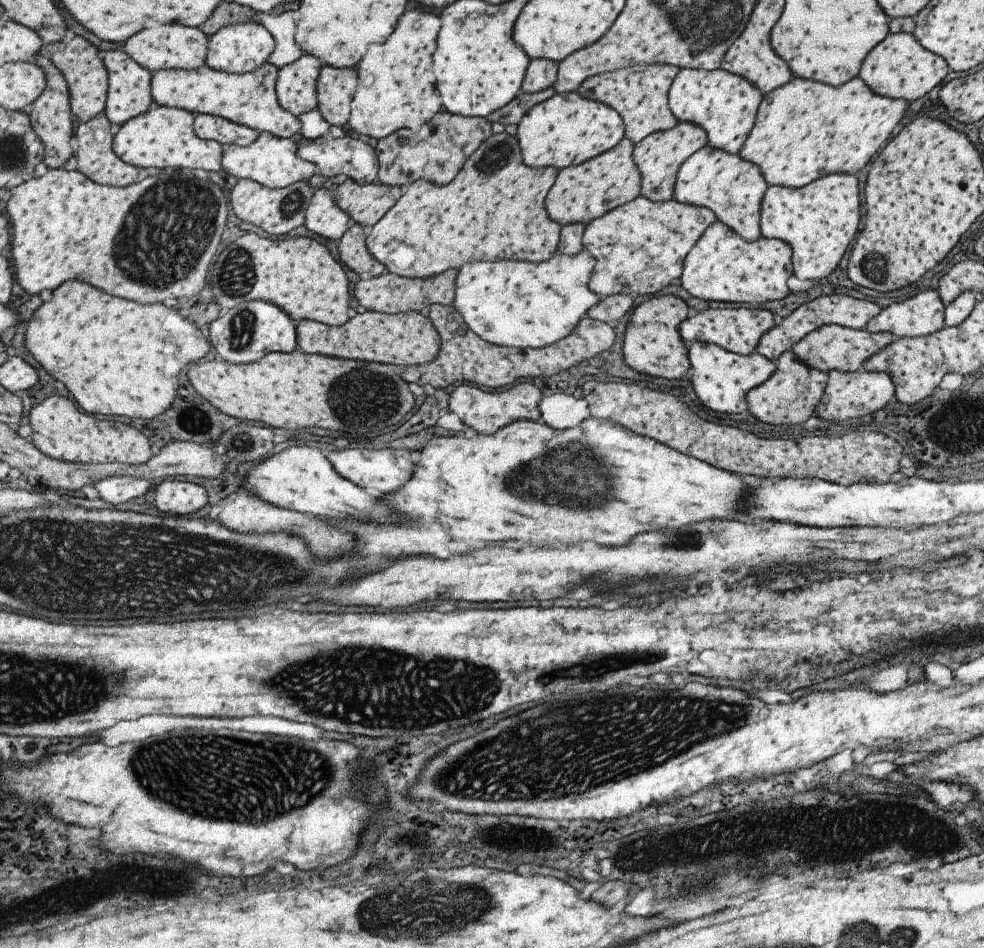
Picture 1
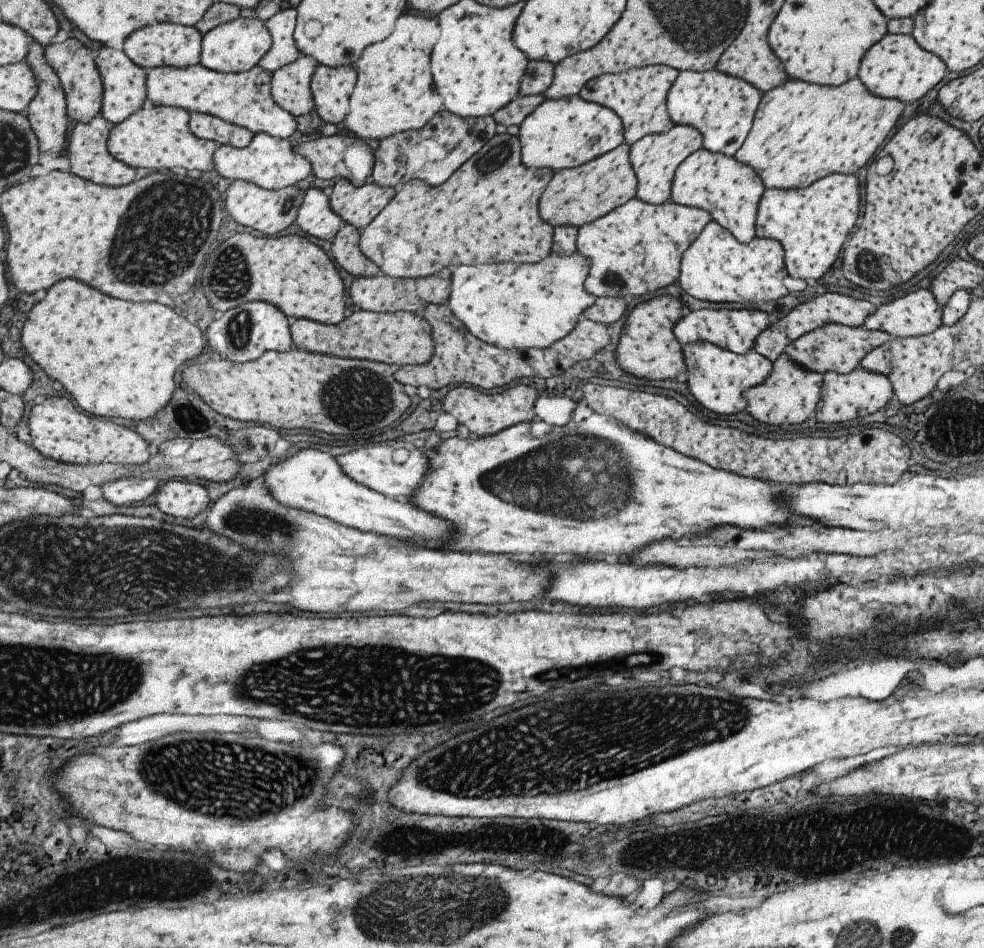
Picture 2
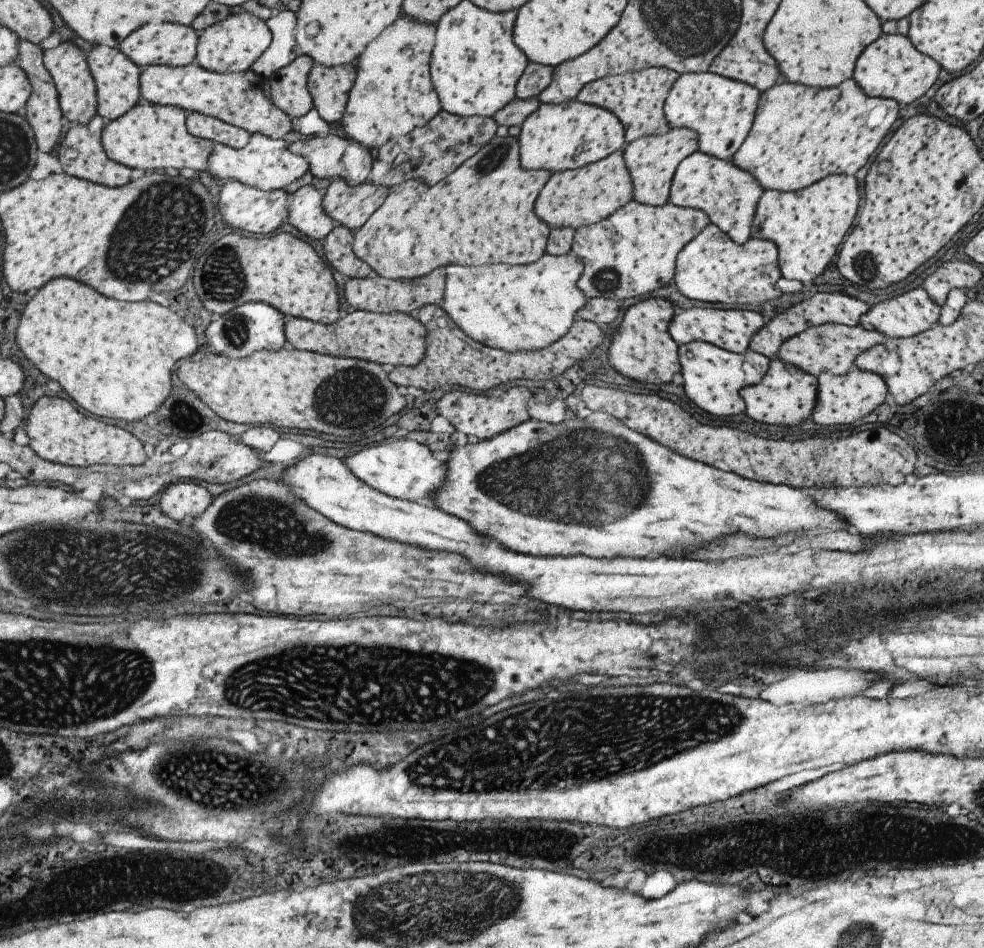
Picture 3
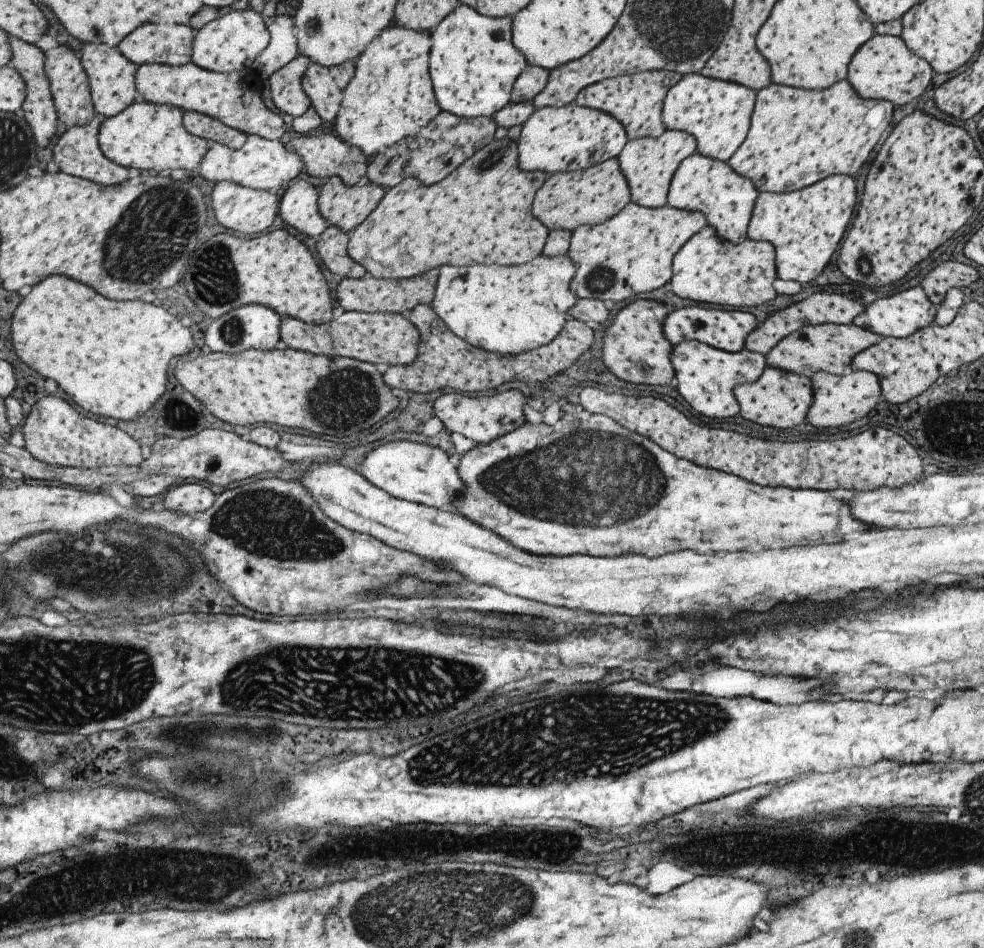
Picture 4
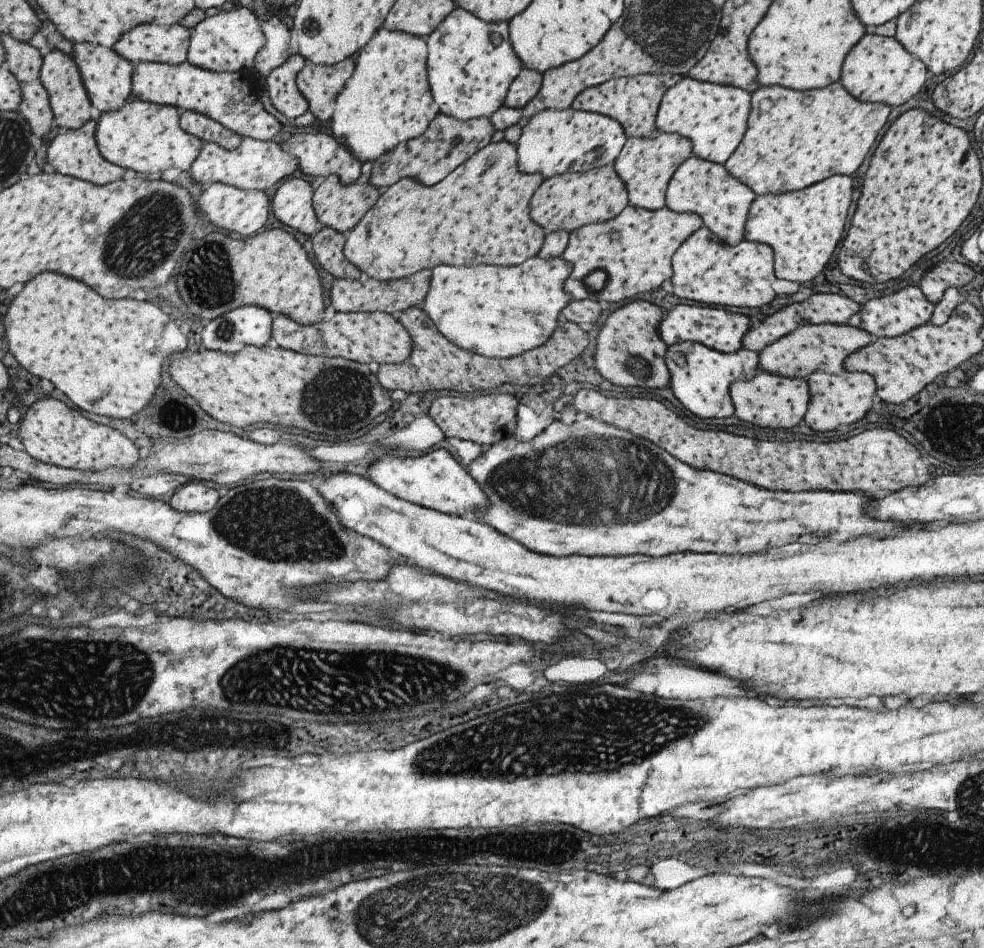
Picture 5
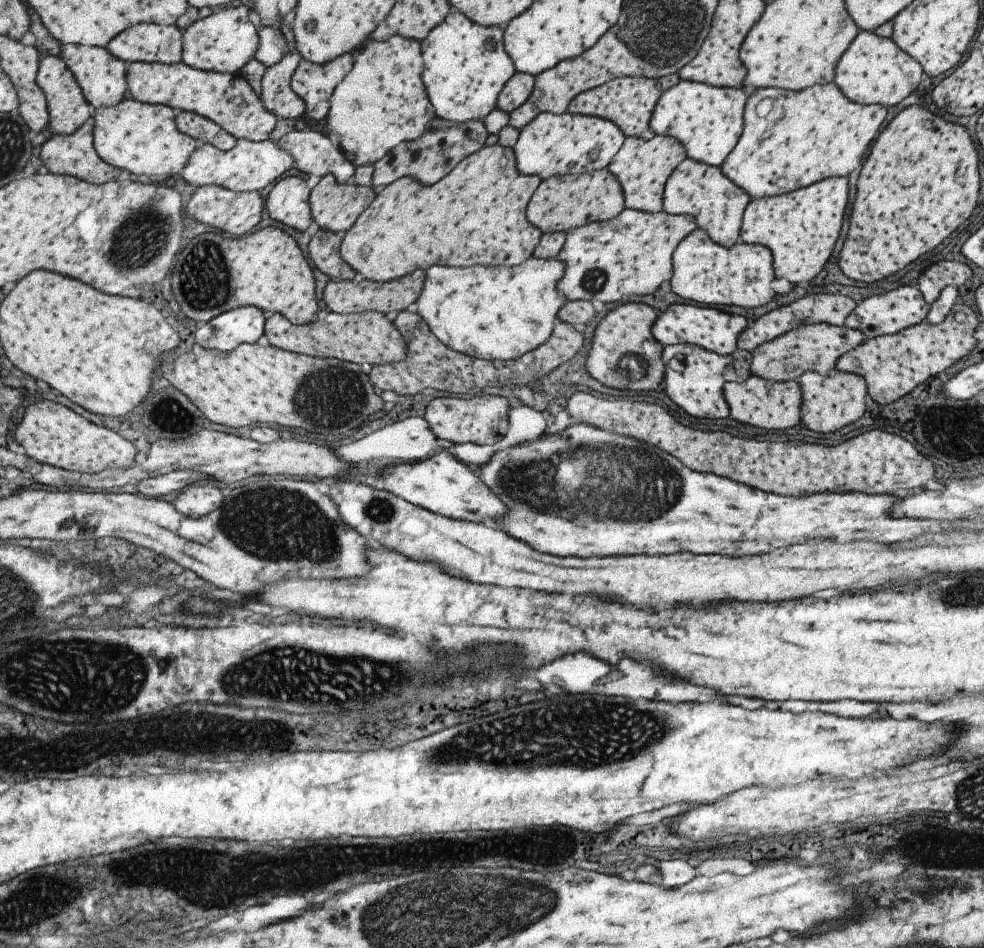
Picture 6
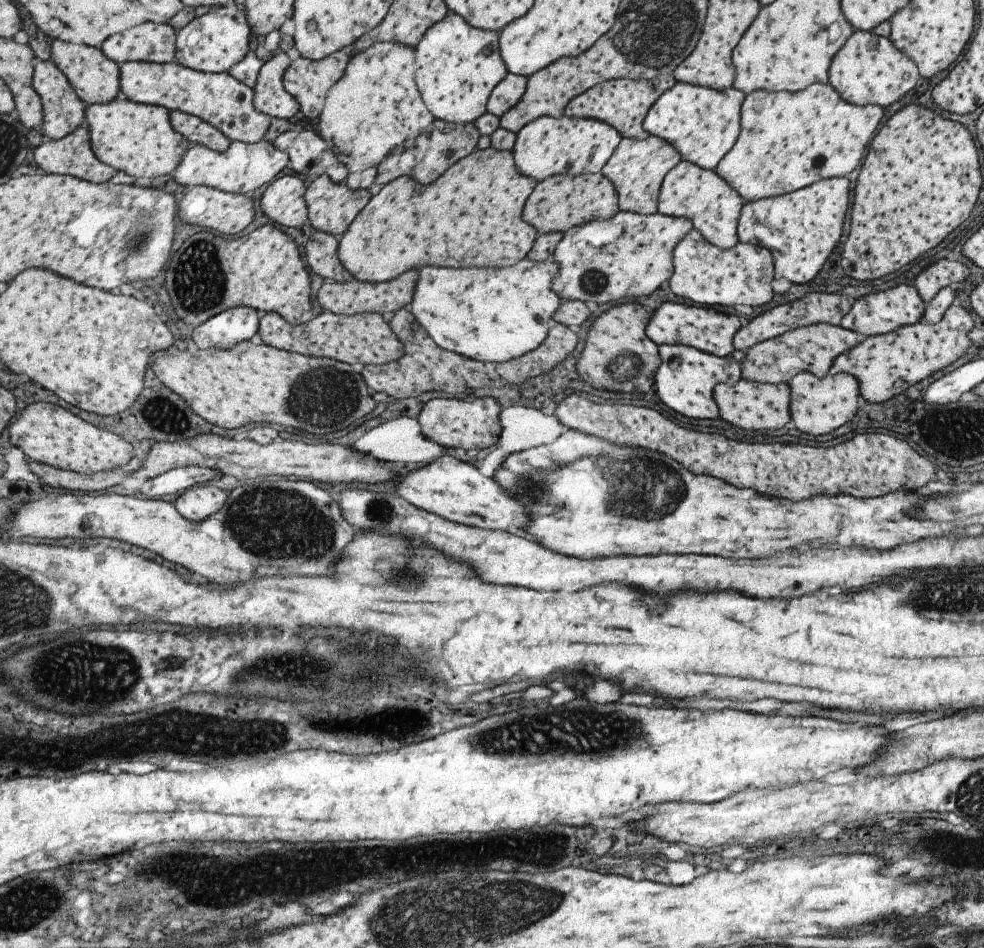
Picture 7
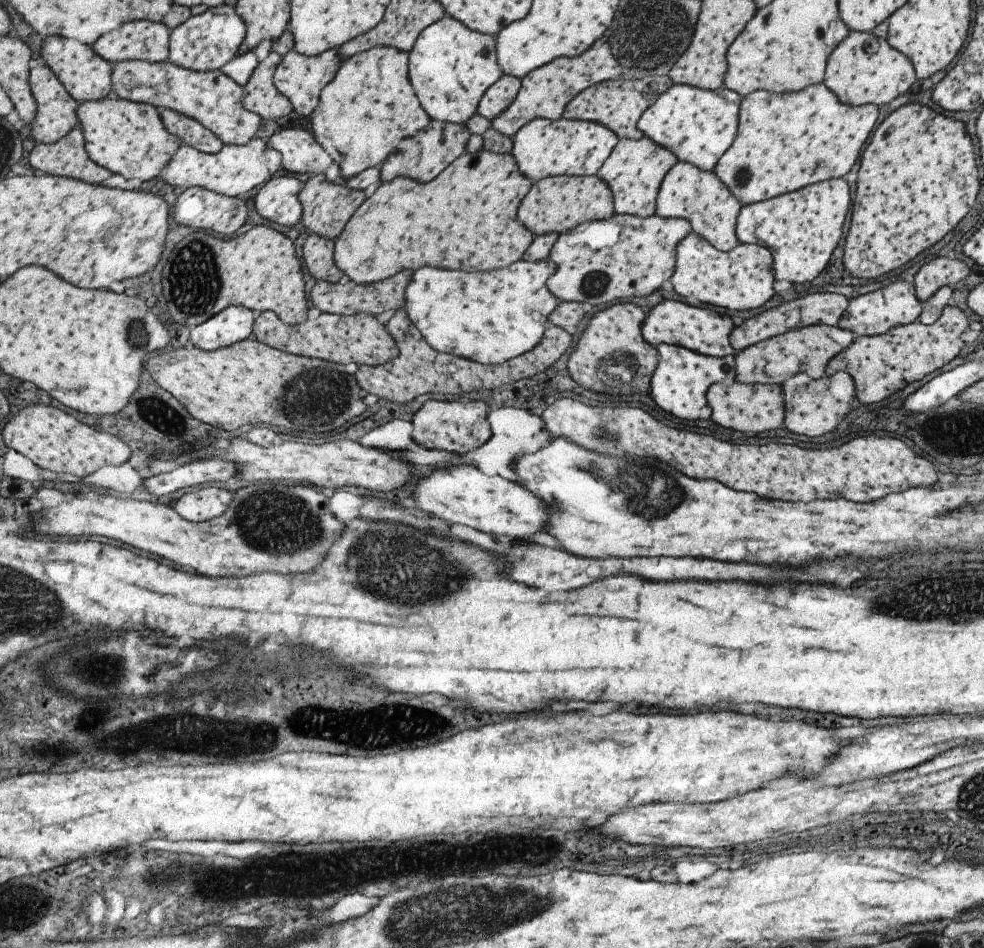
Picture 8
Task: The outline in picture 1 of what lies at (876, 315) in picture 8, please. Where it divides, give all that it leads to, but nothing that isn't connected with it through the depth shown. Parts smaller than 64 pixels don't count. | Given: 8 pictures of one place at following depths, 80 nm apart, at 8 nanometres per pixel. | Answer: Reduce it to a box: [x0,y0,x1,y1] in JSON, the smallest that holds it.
[866,290,944,338]

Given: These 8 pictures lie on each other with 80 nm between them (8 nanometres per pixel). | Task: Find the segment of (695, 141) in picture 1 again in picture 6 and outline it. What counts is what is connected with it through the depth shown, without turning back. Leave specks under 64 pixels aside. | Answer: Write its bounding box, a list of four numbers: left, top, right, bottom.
[606,136,686,213]

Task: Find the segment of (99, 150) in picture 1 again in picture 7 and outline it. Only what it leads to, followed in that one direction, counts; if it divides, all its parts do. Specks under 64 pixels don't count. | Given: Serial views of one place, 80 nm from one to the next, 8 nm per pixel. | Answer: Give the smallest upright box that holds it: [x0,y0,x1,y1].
[34,123,119,183]

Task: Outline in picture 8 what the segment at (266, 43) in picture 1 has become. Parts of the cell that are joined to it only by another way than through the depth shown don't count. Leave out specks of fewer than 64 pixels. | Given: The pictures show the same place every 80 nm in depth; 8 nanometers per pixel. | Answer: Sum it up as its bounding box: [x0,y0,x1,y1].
[166,3,244,71]

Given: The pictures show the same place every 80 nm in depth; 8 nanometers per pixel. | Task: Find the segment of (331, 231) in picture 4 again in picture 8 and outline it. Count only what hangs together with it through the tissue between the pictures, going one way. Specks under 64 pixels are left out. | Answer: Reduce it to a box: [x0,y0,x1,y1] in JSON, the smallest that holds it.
[301,233,344,283]

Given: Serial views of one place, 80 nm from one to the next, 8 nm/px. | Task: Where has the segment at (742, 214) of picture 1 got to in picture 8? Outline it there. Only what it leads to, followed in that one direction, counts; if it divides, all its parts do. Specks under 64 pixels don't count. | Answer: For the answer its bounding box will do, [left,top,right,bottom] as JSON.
[654,161,740,251]

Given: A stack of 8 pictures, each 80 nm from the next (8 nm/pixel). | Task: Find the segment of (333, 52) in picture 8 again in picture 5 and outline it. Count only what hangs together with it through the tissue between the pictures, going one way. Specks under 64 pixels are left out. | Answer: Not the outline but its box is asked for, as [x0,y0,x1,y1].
[297,58,353,120]

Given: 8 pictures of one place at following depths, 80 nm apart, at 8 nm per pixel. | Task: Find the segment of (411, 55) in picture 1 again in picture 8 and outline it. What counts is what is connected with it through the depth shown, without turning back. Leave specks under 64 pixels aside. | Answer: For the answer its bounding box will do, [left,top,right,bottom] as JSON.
[309,46,430,181]

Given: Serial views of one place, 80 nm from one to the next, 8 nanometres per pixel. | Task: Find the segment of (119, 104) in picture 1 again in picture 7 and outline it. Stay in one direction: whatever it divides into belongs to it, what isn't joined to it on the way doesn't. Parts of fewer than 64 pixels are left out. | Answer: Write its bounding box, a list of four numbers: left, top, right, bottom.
[49,40,122,106]

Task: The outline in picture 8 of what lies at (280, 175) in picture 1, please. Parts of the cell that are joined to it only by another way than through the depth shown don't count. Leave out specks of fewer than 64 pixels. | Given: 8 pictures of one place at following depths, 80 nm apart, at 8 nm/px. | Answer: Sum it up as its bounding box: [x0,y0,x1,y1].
[160,138,281,197]

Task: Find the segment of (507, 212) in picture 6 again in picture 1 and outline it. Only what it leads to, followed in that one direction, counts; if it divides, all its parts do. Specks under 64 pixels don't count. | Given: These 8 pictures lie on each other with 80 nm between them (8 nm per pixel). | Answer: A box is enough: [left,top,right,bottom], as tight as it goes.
[364,132,561,279]

